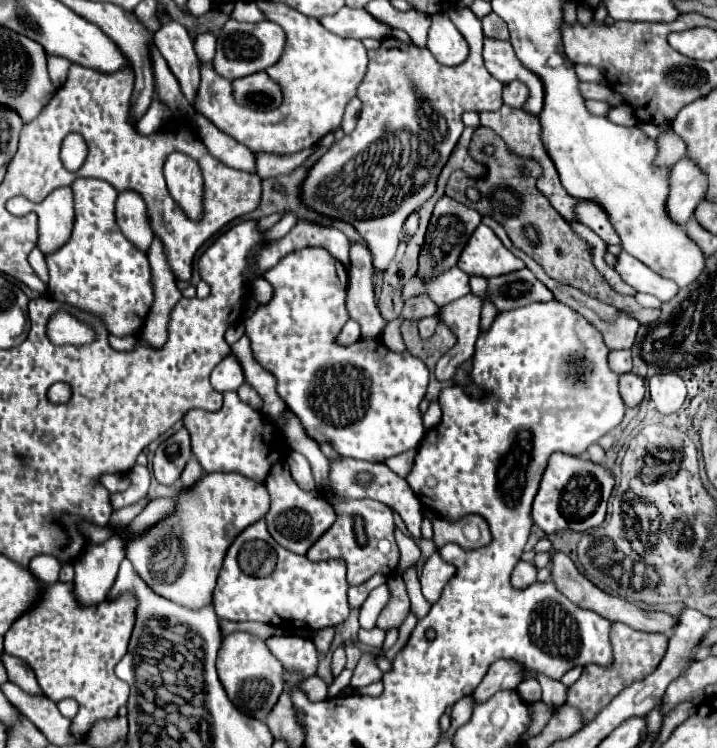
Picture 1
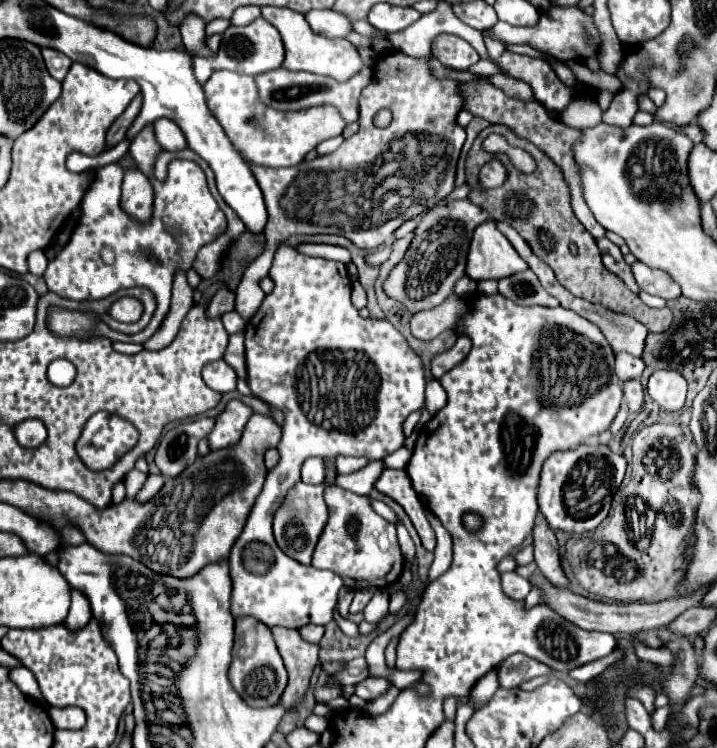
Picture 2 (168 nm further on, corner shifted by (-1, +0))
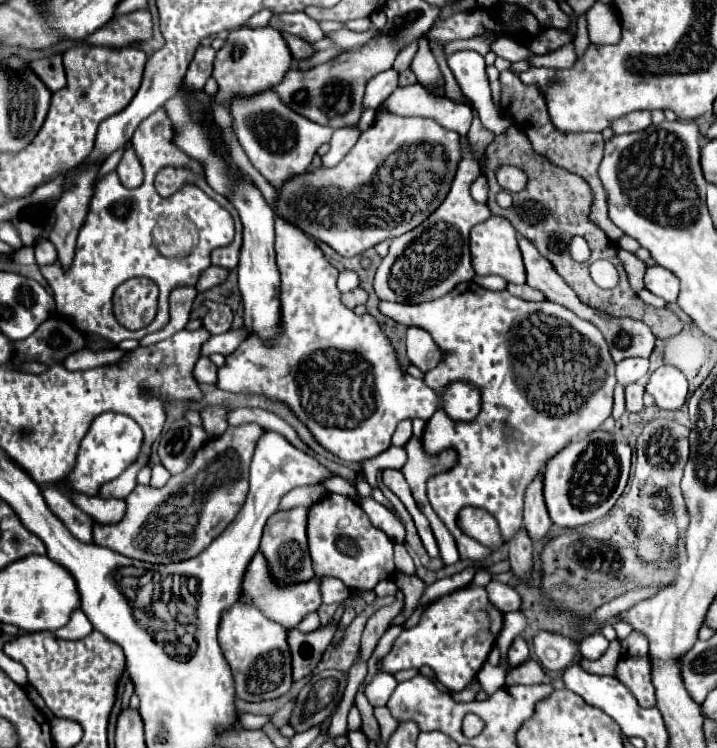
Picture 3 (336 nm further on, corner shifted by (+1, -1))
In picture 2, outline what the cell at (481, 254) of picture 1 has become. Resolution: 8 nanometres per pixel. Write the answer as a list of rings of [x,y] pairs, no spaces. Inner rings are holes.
[[[486,220],[474,230],[466,264],[466,274],[472,280],[500,280],[524,270],[528,270],[528,264],[520,258],[508,238],[498,232],[496,220]]]

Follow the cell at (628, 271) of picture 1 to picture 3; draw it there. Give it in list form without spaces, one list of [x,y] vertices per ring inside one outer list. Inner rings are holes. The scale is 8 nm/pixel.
[[[652,265],[652,267],[646,269],[644,287],[650,293],[666,299],[668,303],[676,301],[676,297],[678,297],[678,279],[670,271],[666,271],[666,269],[658,267],[658,265]]]

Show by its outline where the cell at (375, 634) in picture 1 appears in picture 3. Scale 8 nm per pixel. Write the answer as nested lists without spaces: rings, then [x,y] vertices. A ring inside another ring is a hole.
[[[322,577],[322,599],[324,599],[324,603],[342,603],[348,597],[350,597],[350,589],[346,589],[340,579]]]

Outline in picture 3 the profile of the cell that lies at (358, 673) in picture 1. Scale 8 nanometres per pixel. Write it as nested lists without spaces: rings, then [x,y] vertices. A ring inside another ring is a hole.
[[[378,671],[374,675],[374,679],[370,681],[370,685],[366,687],[364,695],[368,697],[368,701],[370,701],[372,707],[384,707],[388,703],[388,699],[390,699],[392,691],[396,689],[396,685],[398,683],[396,683],[396,679],[390,673]]]

